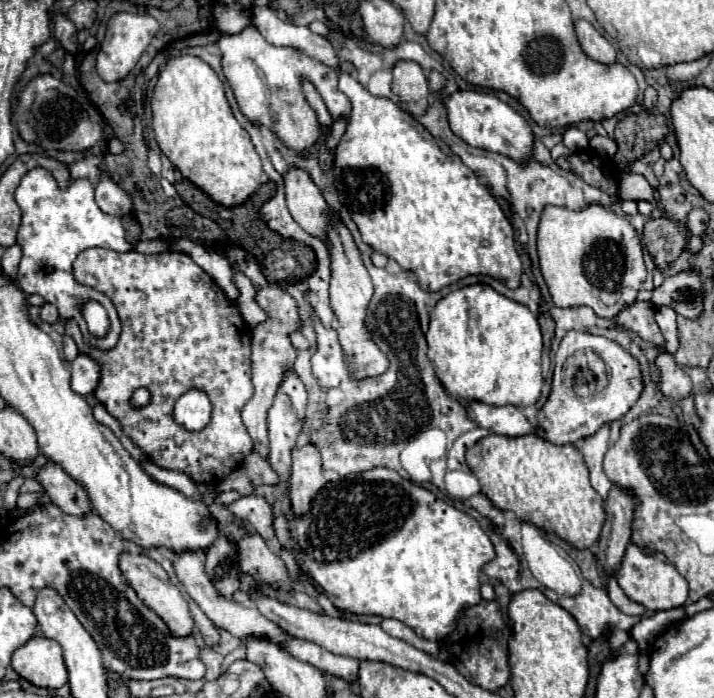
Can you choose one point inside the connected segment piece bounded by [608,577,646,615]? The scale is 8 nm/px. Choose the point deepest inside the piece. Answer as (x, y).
(616, 594)

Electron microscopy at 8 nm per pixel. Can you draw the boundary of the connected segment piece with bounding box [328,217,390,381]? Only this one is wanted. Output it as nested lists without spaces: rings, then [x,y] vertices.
[[[336,219],[334,227],[328,227],[328,241],[330,241],[330,255],[332,255],[332,281],[330,281],[330,305],[338,317],[338,339],[344,351],[344,361],[350,367],[350,375],[356,381],[378,377],[388,369],[388,357],[380,351],[380,347],[374,343],[368,327],[366,327],[366,311],[370,305],[370,299],[374,295],[372,279],[362,265],[360,251],[356,249],[350,231]]]

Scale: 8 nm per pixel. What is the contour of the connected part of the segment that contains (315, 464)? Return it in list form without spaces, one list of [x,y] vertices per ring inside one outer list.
[[[314,445],[292,451],[292,471],[288,481],[288,497],[292,513],[296,517],[306,515],[312,509],[312,501],[324,489],[326,481],[322,475],[320,453]]]

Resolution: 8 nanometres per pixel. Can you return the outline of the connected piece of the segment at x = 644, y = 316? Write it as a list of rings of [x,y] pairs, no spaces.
[[[636,301],[634,305],[626,307],[618,315],[618,323],[628,331],[636,331],[644,341],[652,341],[652,343],[664,341],[660,327],[654,321],[654,305],[650,305],[648,301]]]

